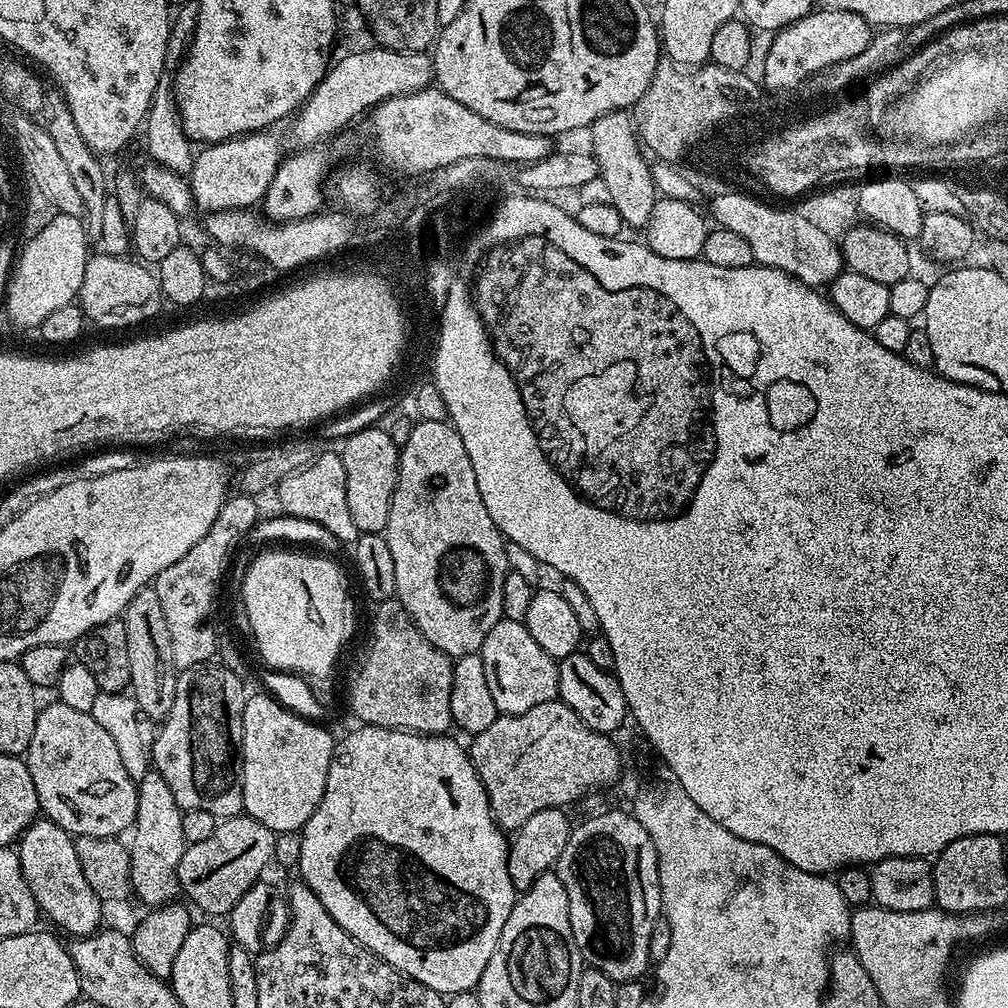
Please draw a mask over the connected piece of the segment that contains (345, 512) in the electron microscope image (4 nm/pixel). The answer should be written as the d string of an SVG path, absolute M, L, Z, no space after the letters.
M321 451L304 469L282 479L274 489L274 496L283 515L318 523L323 529L330 530L341 545L355 545L362 535L358 526L354 526L350 505L346 503L346 466L342 466L339 451Z

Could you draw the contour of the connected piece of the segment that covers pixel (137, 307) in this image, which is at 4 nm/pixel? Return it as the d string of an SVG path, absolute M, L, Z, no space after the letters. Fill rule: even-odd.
M92 254L86 262L86 274L82 274L78 303L85 317L98 327L128 328L150 319L159 310L162 305L160 281L151 267L128 256Z

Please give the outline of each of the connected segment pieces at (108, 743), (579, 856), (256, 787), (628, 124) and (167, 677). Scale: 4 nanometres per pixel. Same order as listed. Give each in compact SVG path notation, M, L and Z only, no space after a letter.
M59 702L48 704L45 708L43 705L36 713L34 738L30 738L26 763L30 778L34 778L40 812L62 826L62 830L71 832L73 837L116 838L135 825L138 810L137 781L126 774L126 766L122 766L122 757L118 754L118 746L114 746L114 738L110 738L110 734L106 734L106 730L94 722L91 712L73 710L71 706Z
M631 811L624 812L600 812L589 820L577 823L570 834L570 842L566 842L566 850L558 858L554 869L558 878L562 878L562 886L566 886L566 898L570 898L570 930L574 930L574 942L578 946L580 956L585 965L602 970L611 980L617 982L622 980L640 980L643 972L650 968L648 955L650 954L650 934L656 921L661 919L662 909L660 907L660 879L658 878L658 858L654 850L654 842L650 842L650 834L642 830L642 822L638 822Z
M268 694L249 695L242 714L242 746L240 755L244 766L244 812L254 817L272 832L299 833L314 814L326 786L326 774L330 770L334 736L323 728L323 723L304 719L284 708Z
M624 110L607 112L590 125L591 132L590 152L595 156L599 168L599 183L602 188L604 183L604 188L608 191L607 203L612 204L614 210L618 210L622 222L629 229L647 229L650 214L654 214L658 193L652 177L652 164L642 151L642 141L636 135L633 117Z
M155 587L138 590L124 607L122 619L126 626L126 643L130 650L130 694L145 717L163 722L174 706L178 669L174 662L170 626L166 626L166 614L162 614L162 602Z

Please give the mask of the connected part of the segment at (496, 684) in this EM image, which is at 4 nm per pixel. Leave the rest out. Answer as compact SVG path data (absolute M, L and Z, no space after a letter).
M499 620L494 630L486 634L486 642L482 642L478 654L482 658L482 667L486 669L486 682L490 686L491 696L494 697L497 713L505 716L526 714L526 710L532 709L533 706L542 706L542 702L550 702L559 697L558 670L560 665L553 656L546 654L546 650L542 650L542 646L538 646L538 642L534 642L530 630L521 621Z

